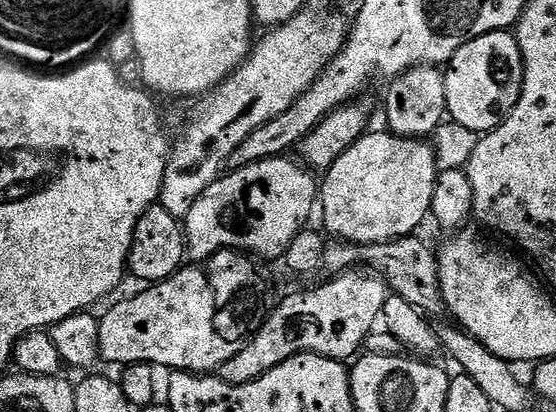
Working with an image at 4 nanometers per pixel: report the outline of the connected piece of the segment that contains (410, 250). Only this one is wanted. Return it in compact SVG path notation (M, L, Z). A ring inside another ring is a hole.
M420 236L396 238L392 242L379 242L369 246L357 246L354 242L336 240L327 247L326 266L329 266L332 272L351 271L359 267L356 266L359 262L364 265L361 267L379 274L387 282L391 293L402 296L402 300L414 304L425 315L436 319L448 314L448 306L444 302L440 287L440 265L437 251L431 250L420 239Z

